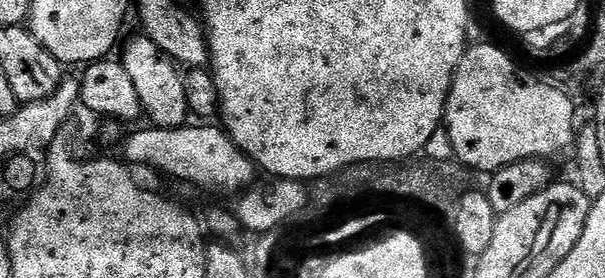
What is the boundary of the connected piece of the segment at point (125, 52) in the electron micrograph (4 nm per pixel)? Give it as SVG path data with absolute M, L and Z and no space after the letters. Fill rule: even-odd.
M136 34L129 41L124 41L119 52L123 70L127 70L127 78L131 78L135 91L139 94L141 111L147 117L148 123L159 128L180 128L190 119L191 113L187 106L187 92L183 90L182 71L178 65L169 59L151 38Z

